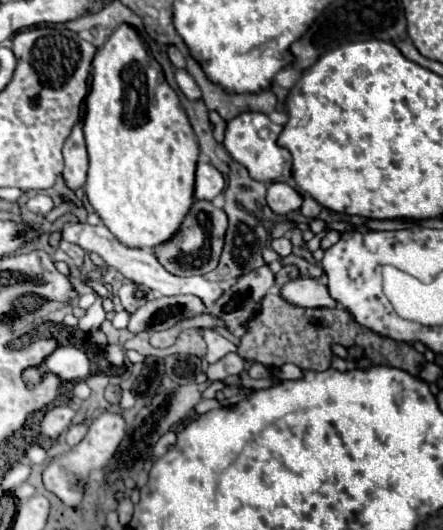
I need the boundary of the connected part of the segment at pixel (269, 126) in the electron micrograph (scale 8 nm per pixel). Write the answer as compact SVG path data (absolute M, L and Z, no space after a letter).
M243 112L243 114L239 114L239 116L231 118L231 120L227 120L225 142L223 142L223 144L225 144L225 148L229 150L229 154L231 154L239 164L243 164L255 180L263 180L263 182L289 182L289 185L299 192L293 178L291 178L291 174L289 174L289 162L287 162L287 160L291 158L291 156L289 156L289 150L277 144L277 138L279 138L281 130L283 130L283 128L281 128L279 124L273 124L273 122L271 122L265 114L261 114L261 112Z

